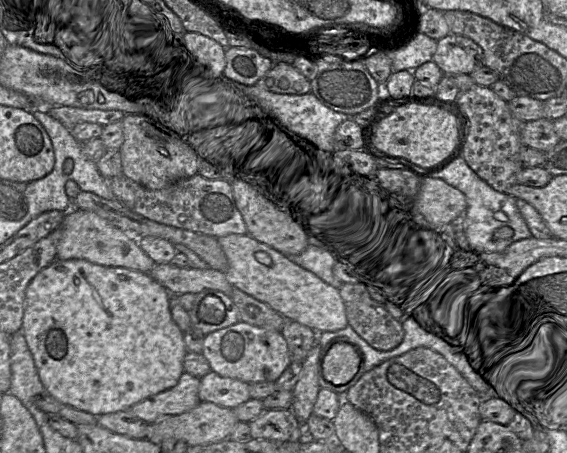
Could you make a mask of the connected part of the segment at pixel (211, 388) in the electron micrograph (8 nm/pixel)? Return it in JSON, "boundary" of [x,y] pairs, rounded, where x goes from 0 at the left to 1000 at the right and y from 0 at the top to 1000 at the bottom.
{"boundary":[[[374,817],[353,834],[349,872],[354,885],[376,887],[406,903],[443,879],[439,845],[390,830]]]}

